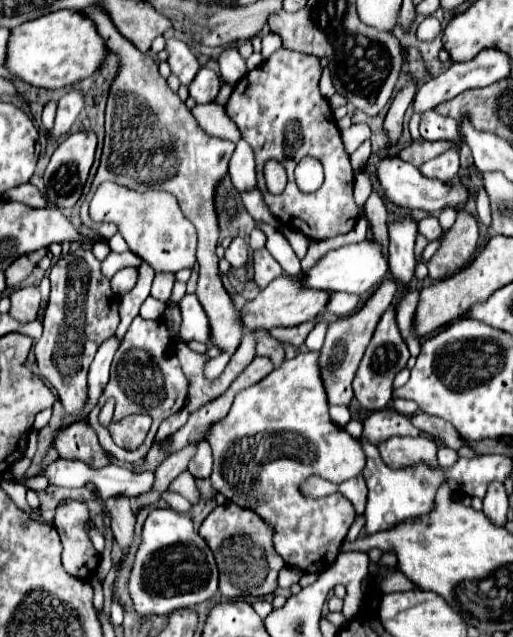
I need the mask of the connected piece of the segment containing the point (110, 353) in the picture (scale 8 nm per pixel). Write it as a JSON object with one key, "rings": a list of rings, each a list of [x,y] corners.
{"rings":[[[110,336],[96,352],[92,364],[90,364],[90,372],[88,372],[88,390],[90,390],[90,396],[88,396],[88,412],[96,406],[98,398],[100,398],[100,392],[104,390],[104,384],[108,384],[108,376],[110,376],[110,362],[120,346],[120,338],[116,336]]]}

